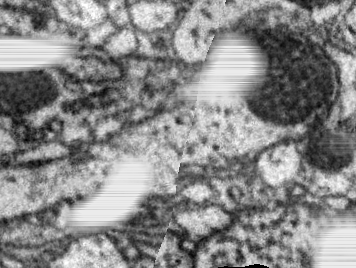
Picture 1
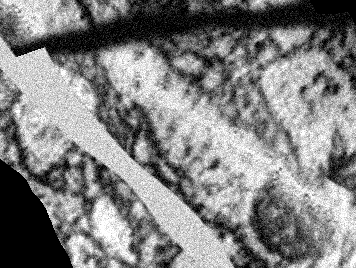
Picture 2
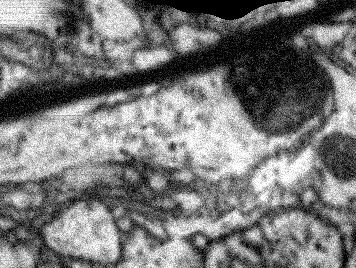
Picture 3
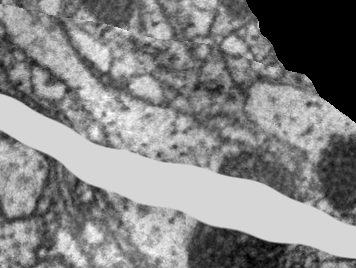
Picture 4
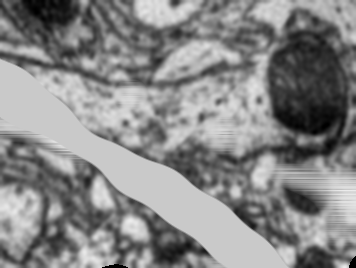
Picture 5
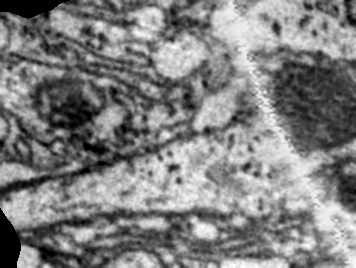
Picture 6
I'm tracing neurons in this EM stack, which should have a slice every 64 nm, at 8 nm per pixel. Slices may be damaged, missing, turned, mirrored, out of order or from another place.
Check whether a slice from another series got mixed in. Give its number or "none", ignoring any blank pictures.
none

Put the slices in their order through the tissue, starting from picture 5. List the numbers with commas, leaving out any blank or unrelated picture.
5, 6, 2, 3, 1, 4

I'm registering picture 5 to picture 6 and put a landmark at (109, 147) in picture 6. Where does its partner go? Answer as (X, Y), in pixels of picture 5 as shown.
(70, 57)

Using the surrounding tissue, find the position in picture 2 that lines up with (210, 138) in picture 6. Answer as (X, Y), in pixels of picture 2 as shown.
(176, 80)

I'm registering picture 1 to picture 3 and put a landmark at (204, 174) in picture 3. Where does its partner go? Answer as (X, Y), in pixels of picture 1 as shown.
(213, 162)

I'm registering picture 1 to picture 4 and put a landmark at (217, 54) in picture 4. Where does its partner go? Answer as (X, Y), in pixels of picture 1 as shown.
(121, 61)

